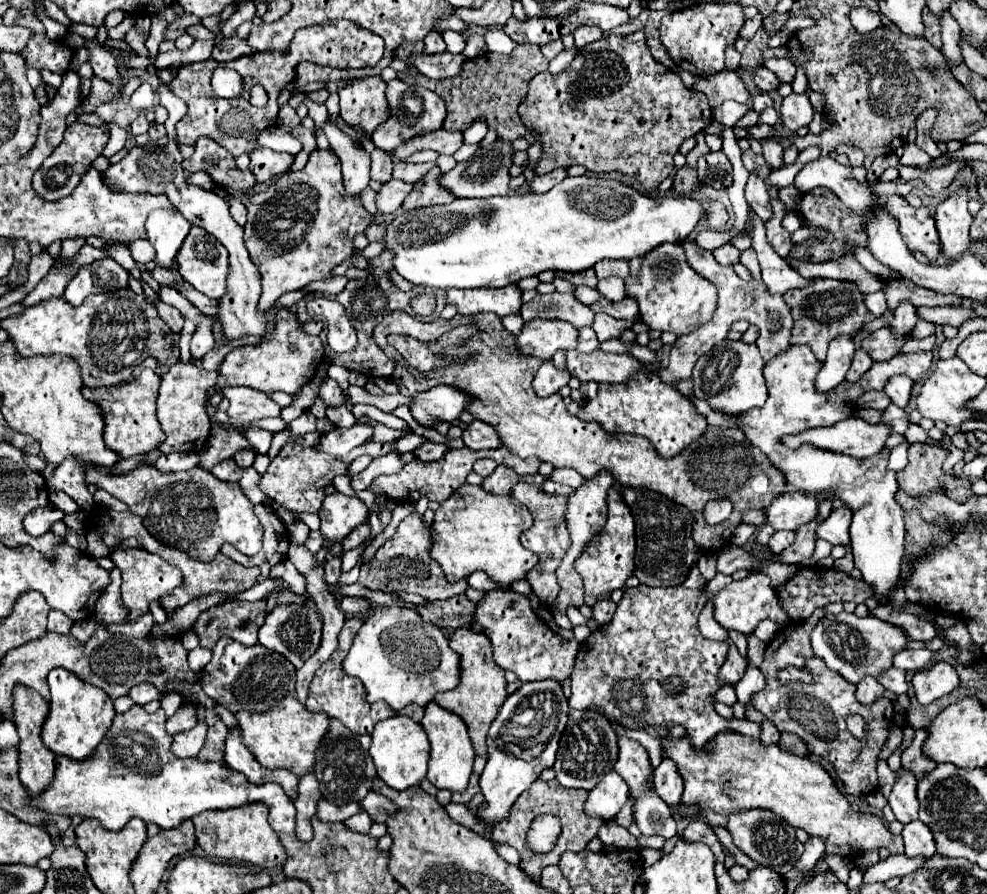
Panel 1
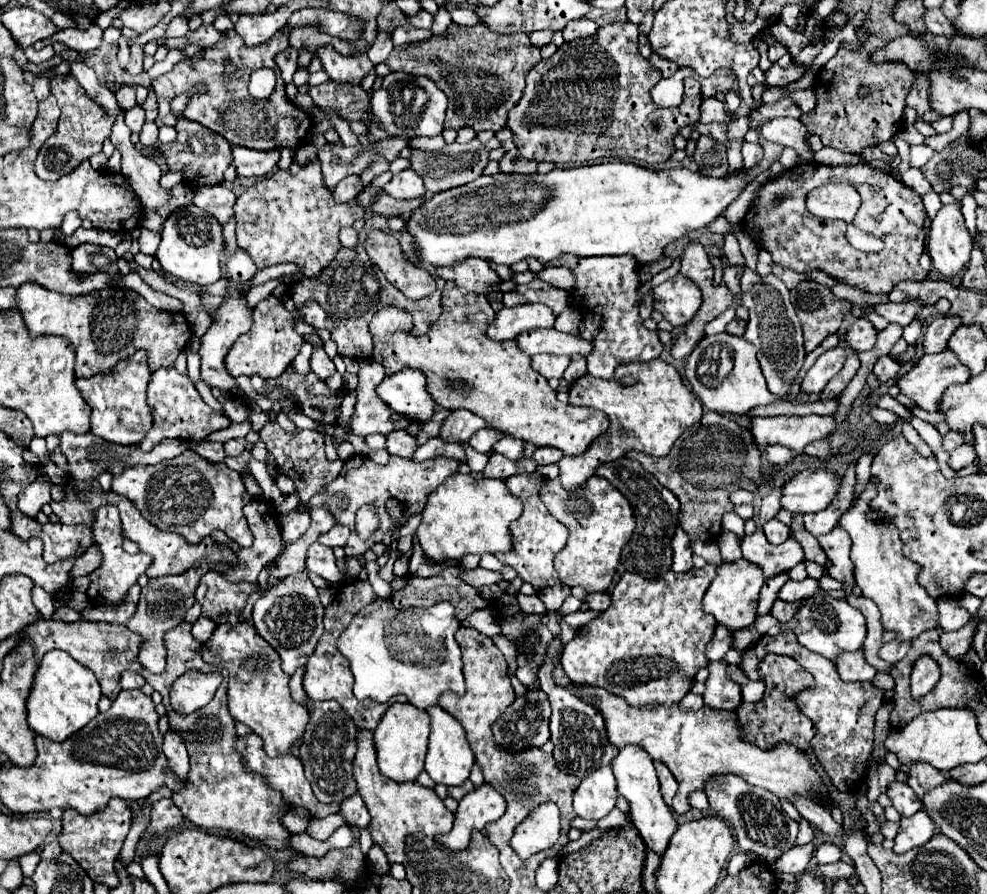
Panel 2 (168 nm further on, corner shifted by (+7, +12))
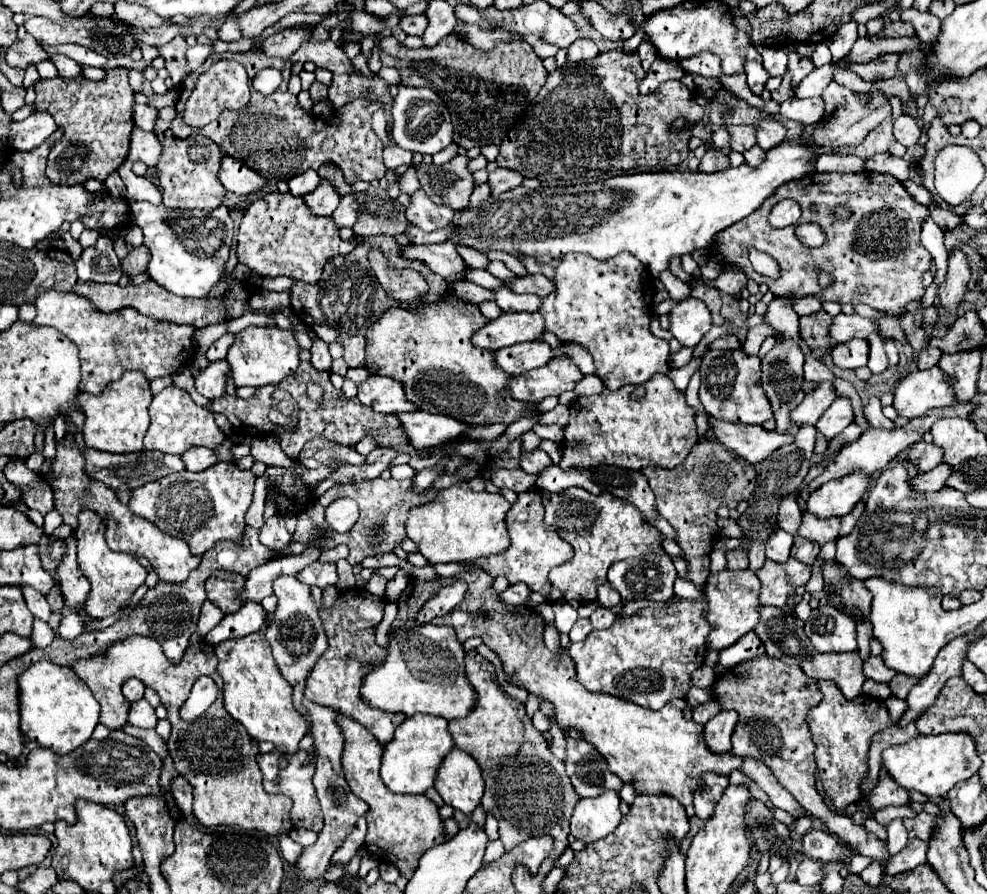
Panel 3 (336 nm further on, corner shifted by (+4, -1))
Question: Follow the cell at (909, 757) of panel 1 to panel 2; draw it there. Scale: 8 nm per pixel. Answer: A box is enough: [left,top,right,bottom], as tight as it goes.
[909,763,947,801]

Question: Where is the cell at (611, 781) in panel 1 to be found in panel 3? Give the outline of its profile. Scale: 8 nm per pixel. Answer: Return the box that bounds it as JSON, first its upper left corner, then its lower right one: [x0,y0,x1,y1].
[570,790,622,844]

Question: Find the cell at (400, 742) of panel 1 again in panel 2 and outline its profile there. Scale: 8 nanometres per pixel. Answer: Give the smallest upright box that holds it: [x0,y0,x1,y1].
[373,703,431,783]

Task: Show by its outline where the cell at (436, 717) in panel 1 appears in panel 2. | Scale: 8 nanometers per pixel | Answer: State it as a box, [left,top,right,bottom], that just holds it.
[425,705,475,787]

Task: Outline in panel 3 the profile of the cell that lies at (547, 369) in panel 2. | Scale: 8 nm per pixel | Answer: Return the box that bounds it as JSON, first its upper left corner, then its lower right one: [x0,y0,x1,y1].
[508,350,582,402]

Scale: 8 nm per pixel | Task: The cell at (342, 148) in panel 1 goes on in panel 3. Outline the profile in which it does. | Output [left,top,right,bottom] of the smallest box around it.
[332,194,358,228]

